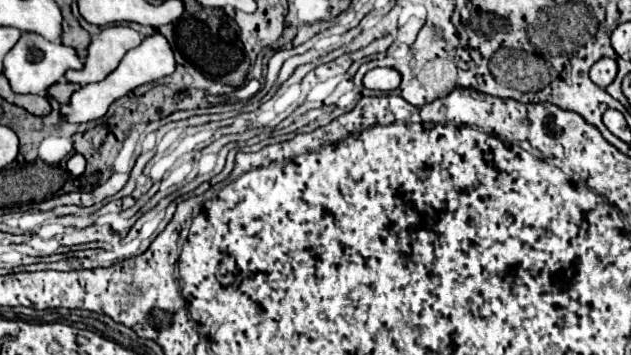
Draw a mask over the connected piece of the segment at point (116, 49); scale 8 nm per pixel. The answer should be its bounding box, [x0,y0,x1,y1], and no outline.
[65,25,143,85]

